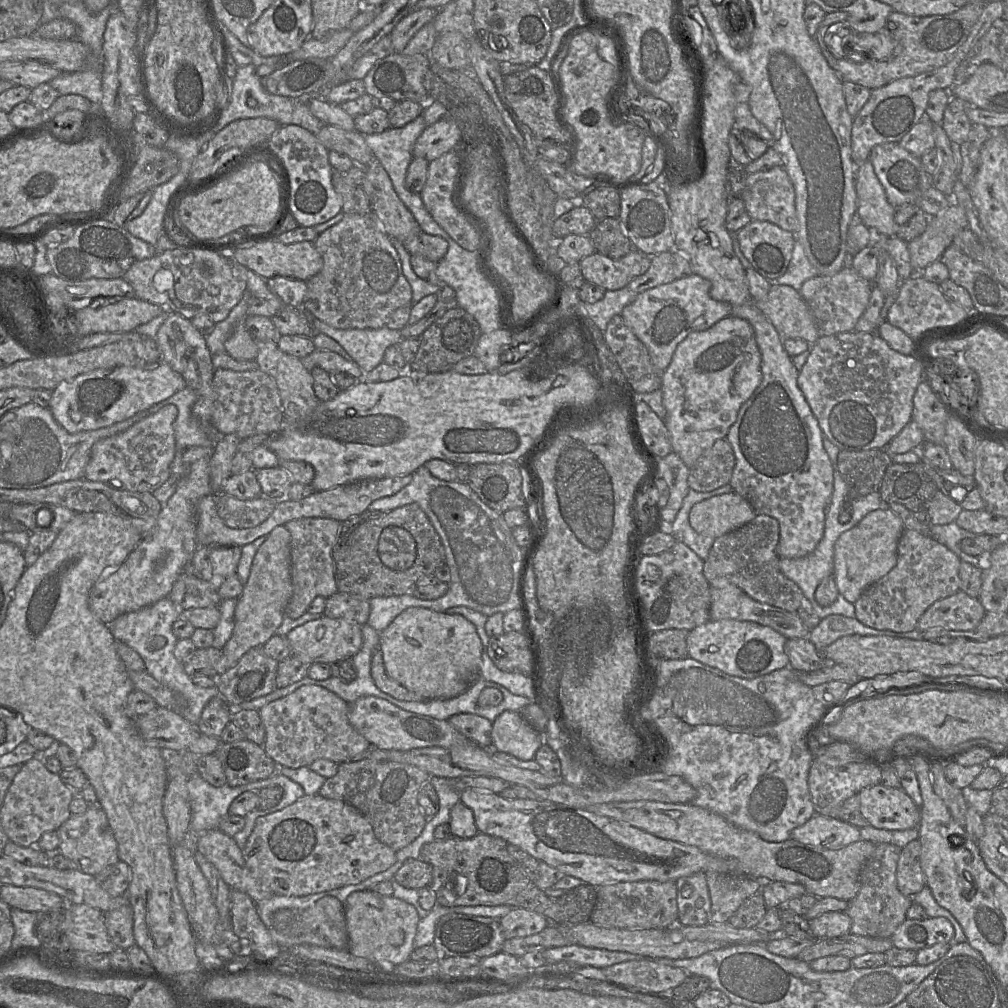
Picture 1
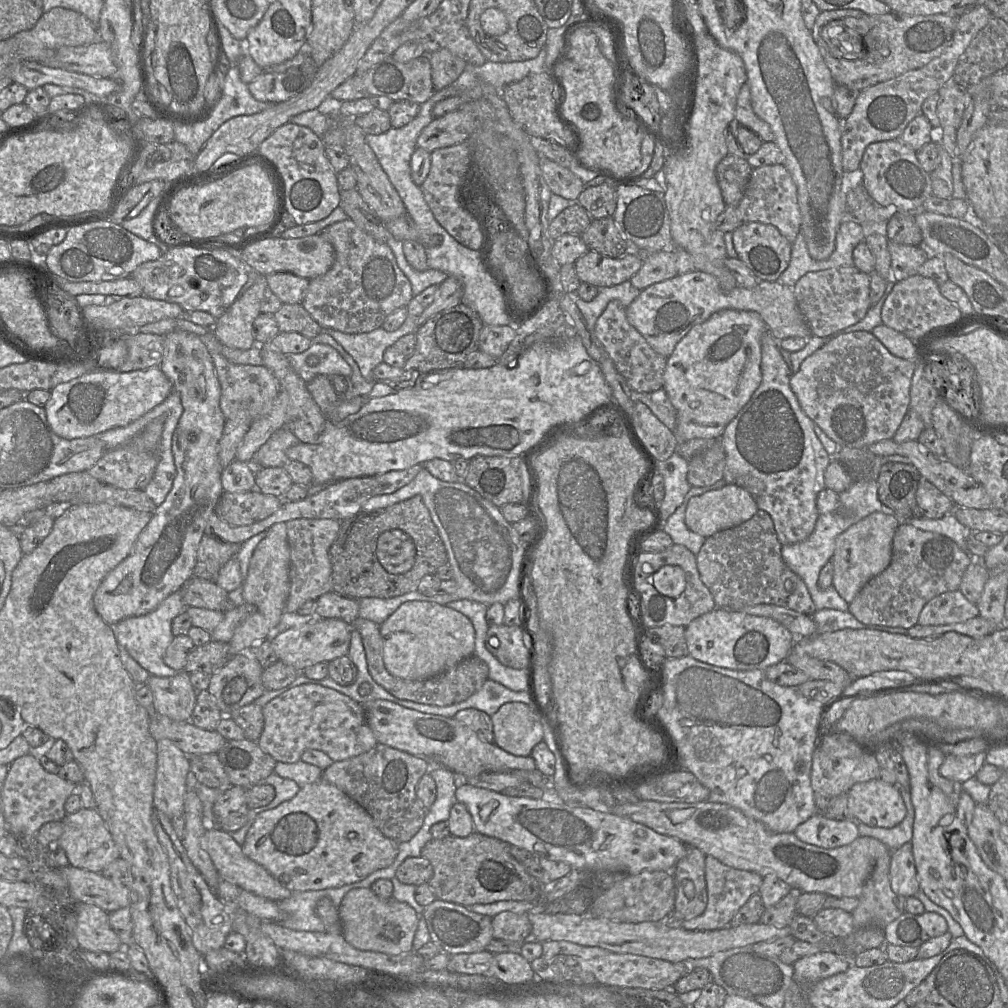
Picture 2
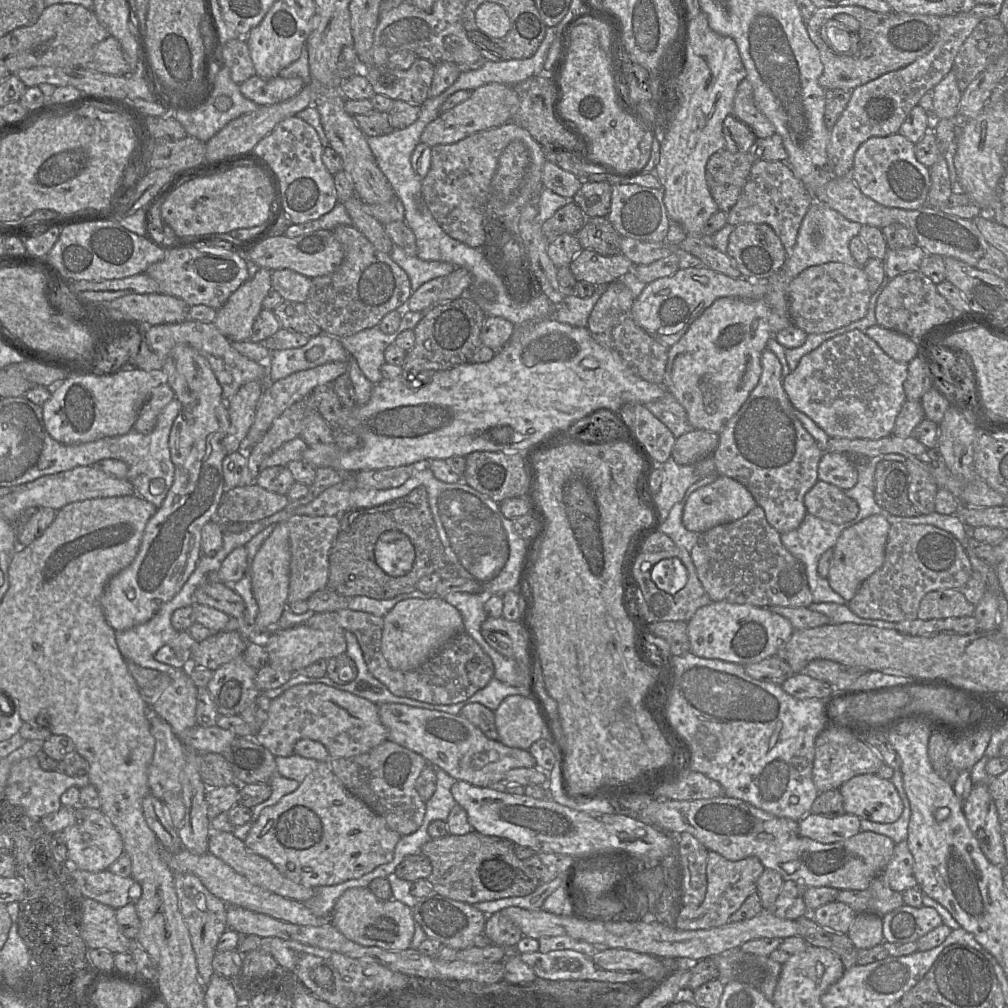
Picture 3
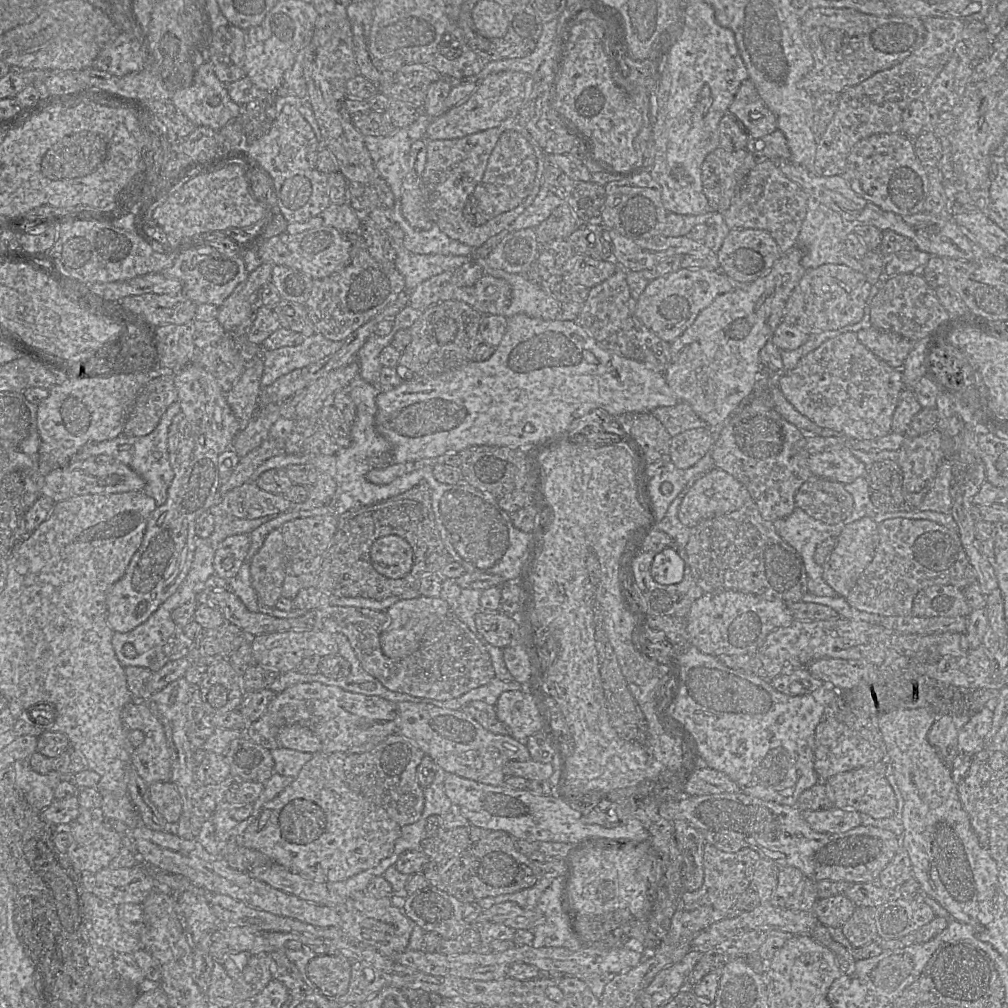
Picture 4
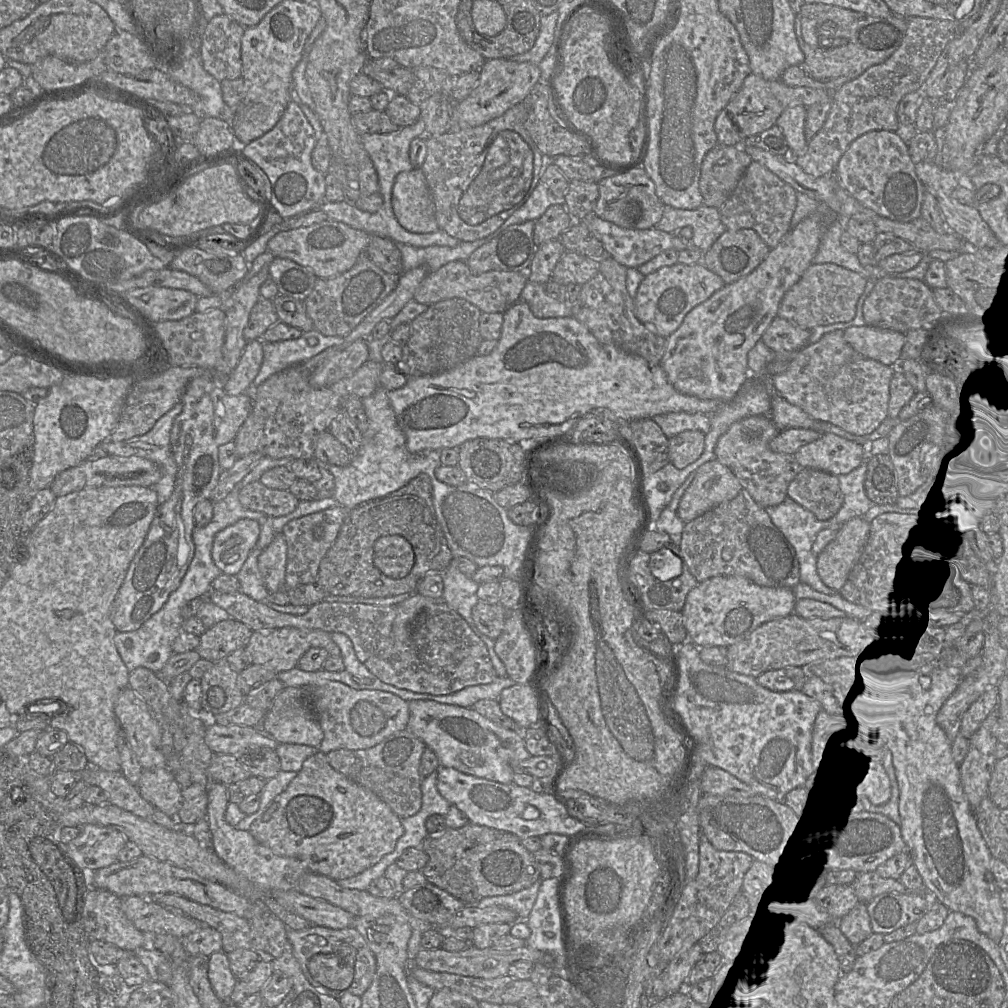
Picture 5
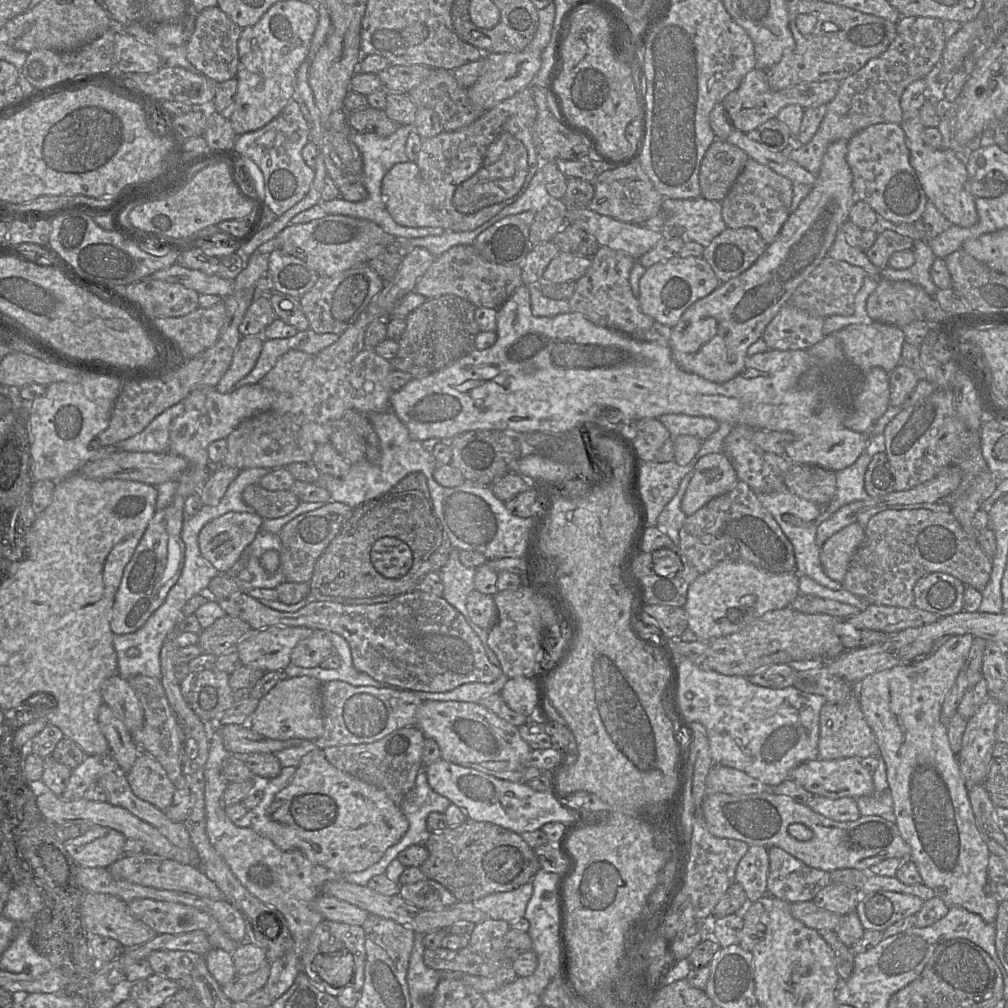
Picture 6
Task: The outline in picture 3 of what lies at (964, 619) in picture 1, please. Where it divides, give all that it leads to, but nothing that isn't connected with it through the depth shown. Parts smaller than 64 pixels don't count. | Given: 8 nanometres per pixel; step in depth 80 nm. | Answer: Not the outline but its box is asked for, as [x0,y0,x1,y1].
[917,589,976,620]

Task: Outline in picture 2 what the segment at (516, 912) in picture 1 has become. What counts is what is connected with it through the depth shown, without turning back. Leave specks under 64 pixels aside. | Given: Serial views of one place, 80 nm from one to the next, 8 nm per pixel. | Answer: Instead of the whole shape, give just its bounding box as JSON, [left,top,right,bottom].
[492,911,532,942]

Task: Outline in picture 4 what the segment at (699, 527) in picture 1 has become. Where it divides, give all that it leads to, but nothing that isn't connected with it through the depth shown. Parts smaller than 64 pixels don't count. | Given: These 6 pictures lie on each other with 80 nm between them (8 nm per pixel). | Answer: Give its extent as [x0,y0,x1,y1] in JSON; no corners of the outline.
[678,467,750,528]

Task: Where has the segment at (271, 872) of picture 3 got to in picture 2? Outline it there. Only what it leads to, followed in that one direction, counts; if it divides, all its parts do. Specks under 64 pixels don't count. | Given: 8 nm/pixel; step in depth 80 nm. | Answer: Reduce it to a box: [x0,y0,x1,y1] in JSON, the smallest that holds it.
[205,827,293,902]

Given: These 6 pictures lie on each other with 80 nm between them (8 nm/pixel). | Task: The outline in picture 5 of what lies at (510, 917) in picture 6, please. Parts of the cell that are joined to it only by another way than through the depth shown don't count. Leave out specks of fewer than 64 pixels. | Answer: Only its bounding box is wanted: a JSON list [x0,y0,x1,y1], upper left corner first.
[476,877,541,920]

